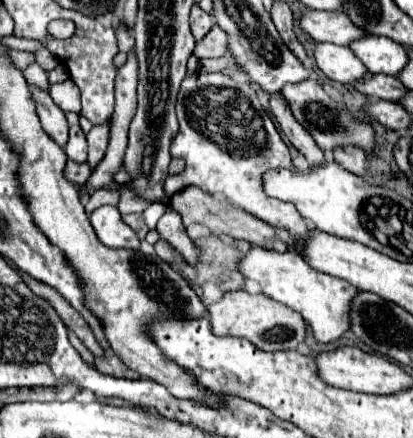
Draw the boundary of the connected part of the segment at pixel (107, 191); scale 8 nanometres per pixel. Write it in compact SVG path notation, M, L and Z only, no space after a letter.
M103 188L103 190L97 190L97 192L93 192L93 194L87 198L85 210L87 210L87 214L89 214L89 212L93 212L95 208L105 206L105 204L117 206L117 204L119 204L119 198L121 198L119 188Z

